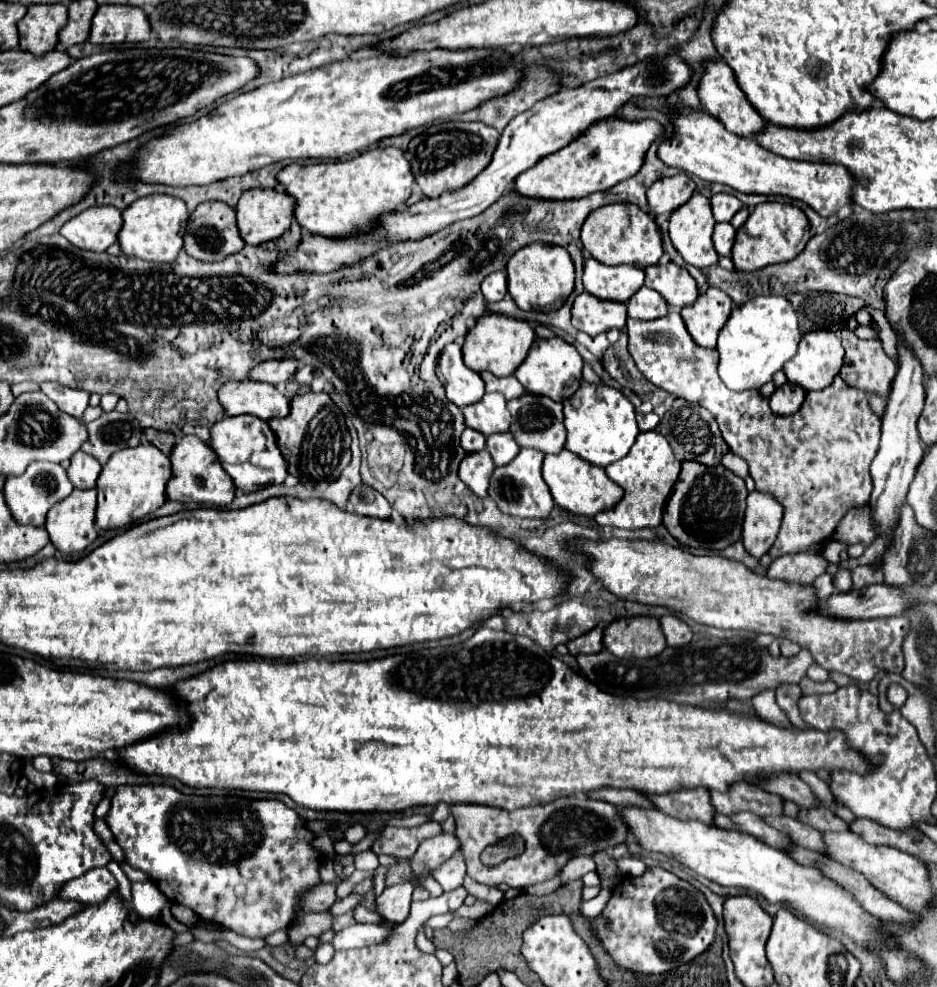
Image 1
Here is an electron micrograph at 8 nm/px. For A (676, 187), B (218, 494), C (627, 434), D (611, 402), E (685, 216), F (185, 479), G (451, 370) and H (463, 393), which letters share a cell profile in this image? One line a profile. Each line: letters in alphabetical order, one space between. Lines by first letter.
A
B F
C D
E
G H

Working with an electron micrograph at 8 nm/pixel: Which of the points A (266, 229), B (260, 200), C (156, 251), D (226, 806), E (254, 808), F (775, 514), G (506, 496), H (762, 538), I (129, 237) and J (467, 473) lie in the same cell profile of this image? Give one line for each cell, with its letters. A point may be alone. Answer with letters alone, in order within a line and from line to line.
A B
C I
D E
F H
G
J

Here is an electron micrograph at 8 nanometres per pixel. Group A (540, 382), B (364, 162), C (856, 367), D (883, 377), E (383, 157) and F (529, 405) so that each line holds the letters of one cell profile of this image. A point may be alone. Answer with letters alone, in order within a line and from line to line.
A
B E
C D
F

